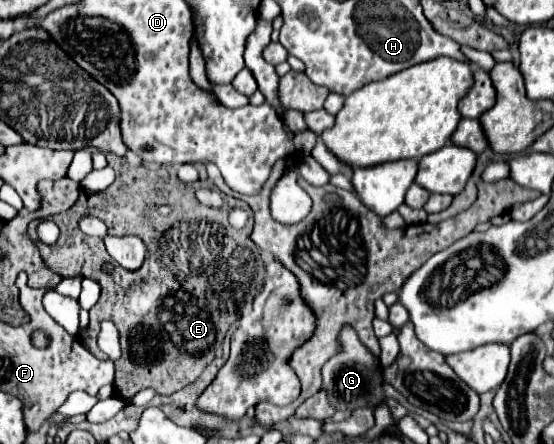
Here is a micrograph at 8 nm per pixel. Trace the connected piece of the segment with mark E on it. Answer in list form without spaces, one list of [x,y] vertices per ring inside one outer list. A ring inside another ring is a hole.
[[[108,154],[108,164],[116,170],[116,180],[112,186],[108,186],[104,192],[98,194],[88,194],[86,190],[82,190],[78,202],[68,212],[48,218],[56,222],[60,228],[60,238],[56,240],[54,246],[46,246],[36,236],[36,222],[28,226],[28,234],[30,238],[34,238],[50,270],[58,272],[60,276],[84,276],[100,282],[102,296],[98,304],[90,310],[90,326],[82,334],[82,340],[96,340],[102,320],[112,320],[118,326],[120,342],[122,342],[122,358],[114,362],[116,394],[124,400],[132,400],[140,390],[152,388],[158,396],[168,396],[192,384],[200,376],[200,372],[214,360],[216,350],[222,346],[222,340],[230,328],[230,322],[238,318],[240,308],[244,304],[250,304],[262,288],[264,264],[258,246],[250,240],[250,232],[254,224],[252,212],[250,208],[244,208],[248,212],[248,220],[242,228],[234,228],[228,216],[234,206],[242,208],[242,202],[236,204],[238,200],[226,196],[220,208],[206,206],[196,198],[198,188],[194,184],[182,184],[174,168],[130,166],[126,158],[120,158],[116,154]],[[158,204],[168,204],[172,208],[170,216],[160,216],[156,212]],[[94,208],[100,208],[100,220],[108,224],[110,236],[138,236],[146,244],[148,248],[146,260],[138,270],[130,272],[122,268],[114,258],[108,256],[102,238],[90,238],[84,232],[80,232],[78,228],[80,216],[84,216],[86,212],[96,214]]]

